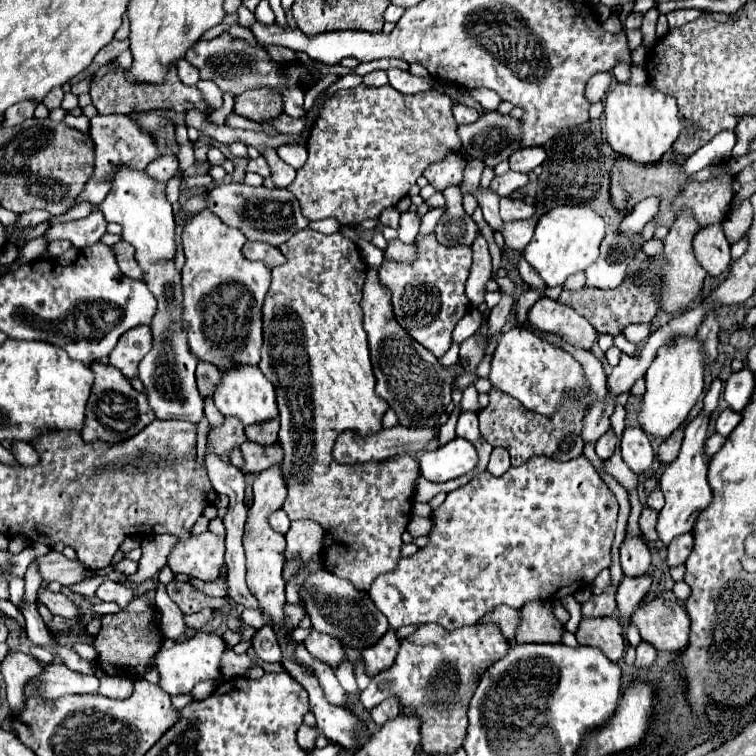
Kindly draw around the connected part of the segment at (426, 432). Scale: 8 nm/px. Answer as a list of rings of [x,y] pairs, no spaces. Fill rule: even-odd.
[[[401,424],[377,432],[367,440],[361,440],[351,432],[343,432],[335,442],[333,458],[339,464],[385,460],[397,454],[423,452],[433,438],[435,438],[435,428],[407,428]]]

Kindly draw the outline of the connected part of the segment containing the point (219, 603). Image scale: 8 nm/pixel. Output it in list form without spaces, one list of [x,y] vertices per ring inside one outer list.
[[[173,580],[167,586],[167,594],[171,596],[171,600],[175,600],[175,604],[179,604],[183,614],[195,614],[203,608],[225,608],[229,604],[227,598],[211,598],[205,596],[203,592],[199,592],[197,588],[193,588],[189,582],[177,582]]]

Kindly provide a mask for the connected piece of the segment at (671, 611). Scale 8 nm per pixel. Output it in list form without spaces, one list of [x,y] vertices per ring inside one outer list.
[[[655,598],[641,604],[631,614],[631,622],[637,626],[643,642],[659,652],[675,652],[687,646],[689,616],[675,600]]]

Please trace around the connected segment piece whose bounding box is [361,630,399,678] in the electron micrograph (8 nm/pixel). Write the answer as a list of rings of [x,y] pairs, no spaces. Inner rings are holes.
[[[389,630],[387,636],[383,636],[383,640],[379,640],[379,644],[365,648],[361,652],[361,656],[363,656],[363,664],[367,668],[367,674],[373,678],[379,672],[391,668],[395,656],[397,656],[397,650],[399,650],[399,638],[395,636],[395,630]]]

